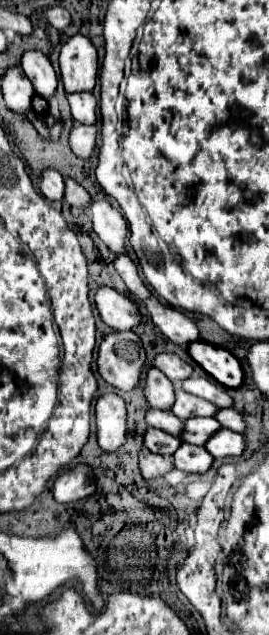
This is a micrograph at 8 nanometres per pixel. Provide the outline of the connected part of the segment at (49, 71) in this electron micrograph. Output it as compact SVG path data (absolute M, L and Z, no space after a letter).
M29 51L21 57L21 67L29 81L35 87L35 93L43 99L51 99L57 91L57 73L47 59L45 53L41 51Z

